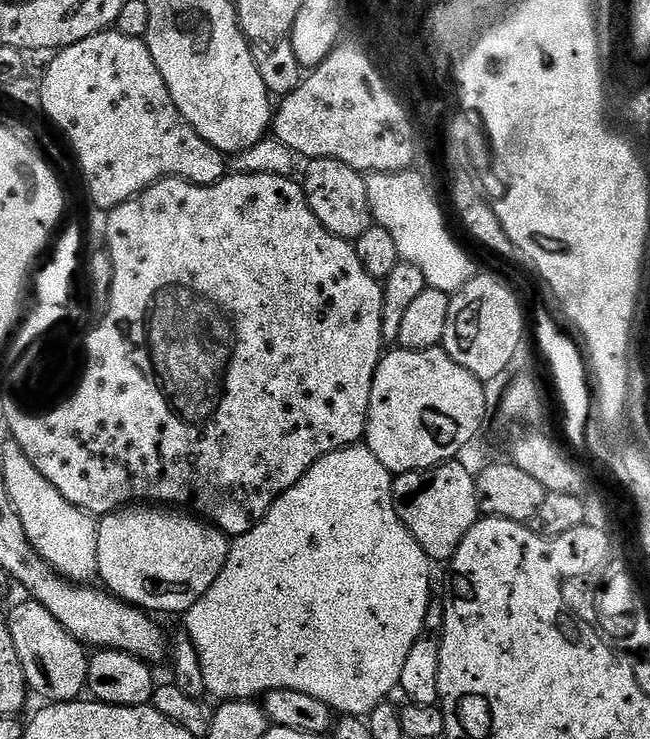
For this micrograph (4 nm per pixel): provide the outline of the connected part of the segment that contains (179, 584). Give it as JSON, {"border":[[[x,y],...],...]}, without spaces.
{"border":[[[129,506],[121,508],[119,512],[111,512],[110,515],[103,517],[99,521],[96,530],[96,541],[98,542],[98,576],[104,579],[103,587],[107,589],[111,595],[121,599],[125,604],[133,605],[149,614],[157,614],[156,612],[177,612],[183,614],[188,611],[190,606],[194,606],[194,602],[198,602],[206,594],[206,590],[210,590],[210,586],[214,586],[214,578],[218,578],[218,574],[222,574],[222,566],[226,566],[226,558],[228,557],[229,537],[225,536],[218,528],[213,528],[211,524],[197,518],[192,514],[181,514],[176,510],[161,510],[156,506]]]}

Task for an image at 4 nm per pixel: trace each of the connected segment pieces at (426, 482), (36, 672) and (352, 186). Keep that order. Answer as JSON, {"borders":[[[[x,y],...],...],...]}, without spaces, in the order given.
{"borders":[[[[455,459],[437,468],[427,468],[425,472],[401,472],[392,481],[394,510],[402,526],[414,534],[418,546],[422,546],[432,562],[451,561],[458,546],[462,546],[462,538],[470,534],[482,516],[473,469],[460,463],[459,459]]],[[[24,598],[21,604],[16,604],[6,612],[10,638],[14,638],[14,650],[18,650],[18,662],[22,662],[22,670],[26,674],[26,682],[33,693],[36,692],[44,699],[44,702],[54,704],[68,704],[71,700],[79,700],[85,695],[88,686],[88,662],[89,653],[85,645],[75,640],[68,631],[36,600]]],[[[308,160],[302,187],[310,210],[330,234],[356,241],[373,223],[368,201],[368,181],[361,173],[337,160]]]]}

